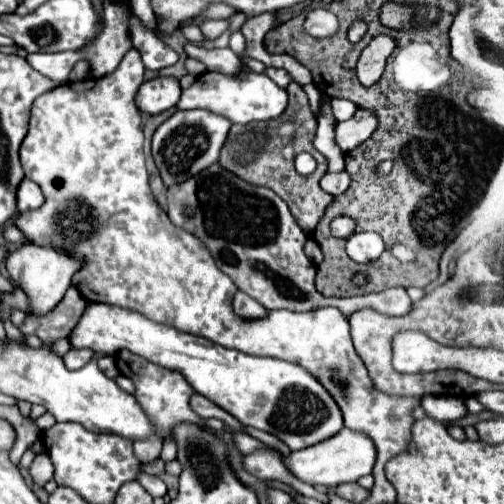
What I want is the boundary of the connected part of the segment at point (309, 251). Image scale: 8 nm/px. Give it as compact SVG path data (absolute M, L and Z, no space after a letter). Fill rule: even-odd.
M308 237L306 245L304 245L304 253L306 253L306 257L308 257L312 263L316 263L316 265L322 263L322 251L320 251L320 247L316 245L316 241L314 241L312 237Z

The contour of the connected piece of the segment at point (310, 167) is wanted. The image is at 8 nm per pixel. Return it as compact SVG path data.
M302 153L296 156L294 160L296 170L302 175L309 175L316 169L317 163L312 155Z

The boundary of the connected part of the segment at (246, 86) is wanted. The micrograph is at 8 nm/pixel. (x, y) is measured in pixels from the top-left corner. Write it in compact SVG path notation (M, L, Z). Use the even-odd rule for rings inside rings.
M242 65L242 71L236 75L226 75L218 71L206 71L202 73L188 89L182 91L182 97L178 101L178 109L206 109L216 115L222 115L230 119L232 123L252 123L252 121L268 121L276 119L284 113L288 103L288 93L280 89L270 77L254 73L246 65Z

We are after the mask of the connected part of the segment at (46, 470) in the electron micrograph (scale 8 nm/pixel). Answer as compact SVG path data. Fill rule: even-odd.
M43 452L35 457L28 471L30 471L30 477L34 479L34 483L38 487L44 487L52 479L54 467L52 467L52 462L48 454Z

